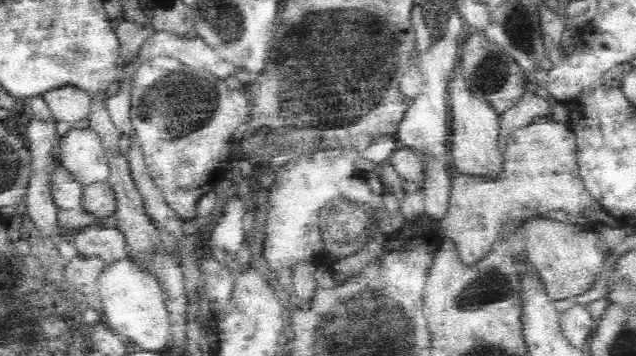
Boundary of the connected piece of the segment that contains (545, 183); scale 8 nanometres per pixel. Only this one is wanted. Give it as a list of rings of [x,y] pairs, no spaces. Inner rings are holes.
[[[537,117],[531,125],[517,129],[509,135],[505,149],[503,173],[495,179],[479,179],[467,175],[453,175],[453,189],[449,197],[449,209],[441,219],[445,239],[453,241],[461,263],[473,267],[493,249],[495,241],[503,237],[503,225],[515,219],[517,227],[527,219],[541,217],[547,211],[567,211],[569,217],[577,213],[589,213],[593,219],[601,219],[601,205],[593,201],[581,183],[575,161],[575,133],[561,121],[549,121],[549,117]]]

